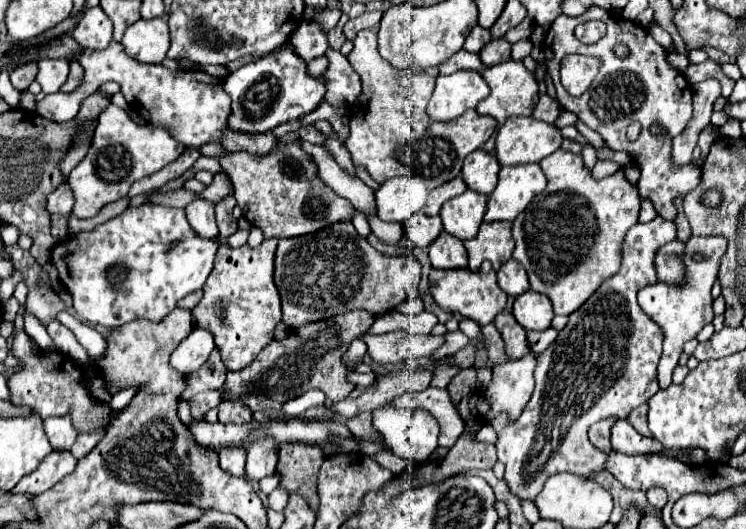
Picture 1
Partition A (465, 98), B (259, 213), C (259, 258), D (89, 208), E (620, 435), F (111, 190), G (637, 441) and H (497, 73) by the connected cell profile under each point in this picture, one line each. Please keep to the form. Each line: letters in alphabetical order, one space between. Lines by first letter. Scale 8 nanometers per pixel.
A
B
C
D F
E G
H

